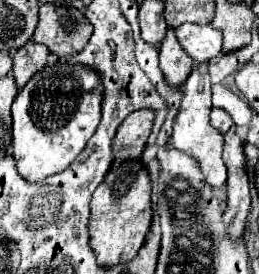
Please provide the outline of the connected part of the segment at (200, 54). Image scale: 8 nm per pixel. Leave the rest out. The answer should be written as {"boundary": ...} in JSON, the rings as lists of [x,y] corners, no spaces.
{"boundary":[[[181,24],[175,28],[175,36],[183,50],[195,62],[209,62],[211,58],[221,54],[223,36],[213,26],[199,26],[199,24]]]}

